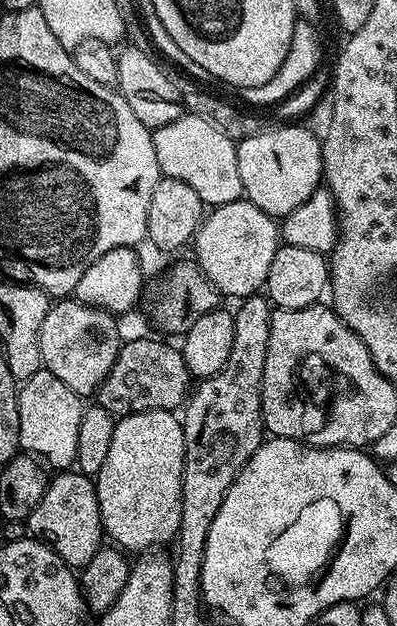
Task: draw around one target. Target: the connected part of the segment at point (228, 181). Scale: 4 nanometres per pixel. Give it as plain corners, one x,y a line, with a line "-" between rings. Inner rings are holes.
184,114
160,128
152,131
153,150
157,150
159,171
169,178
177,178
177,182
186,182
200,198
204,205
218,206
234,200
244,199
241,186
241,170
237,170
237,144
226,136
211,120
205,117

